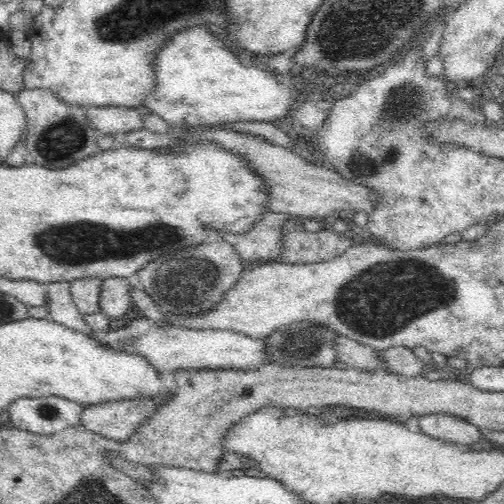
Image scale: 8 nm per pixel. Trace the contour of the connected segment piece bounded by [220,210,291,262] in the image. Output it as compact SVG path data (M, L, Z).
M266 212L262 214L262 220L254 224L248 232L244 234L232 234L222 232L220 238L229 242L236 253L247 260L270 260L278 258L284 250L284 230L290 225L290 215L286 213Z

